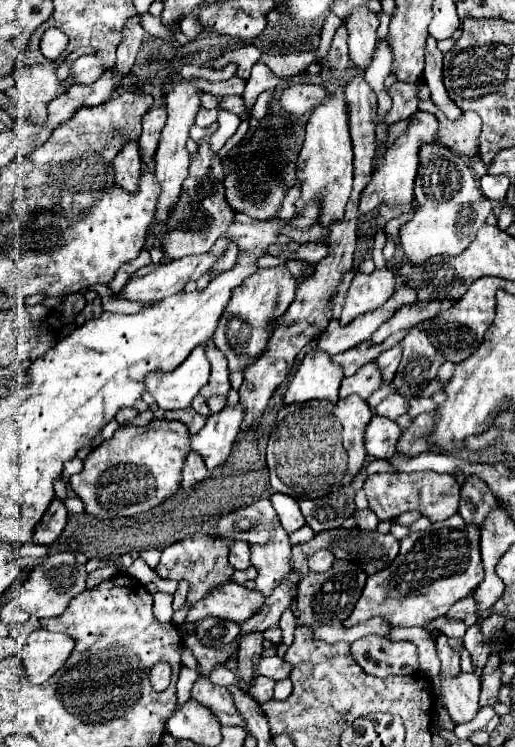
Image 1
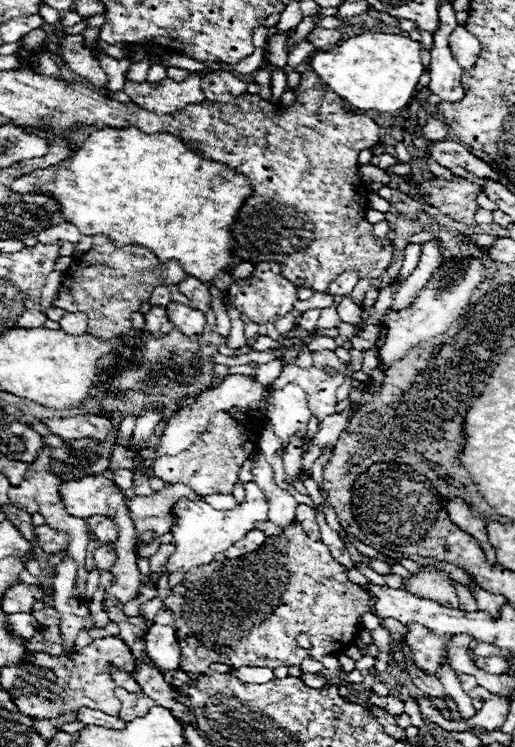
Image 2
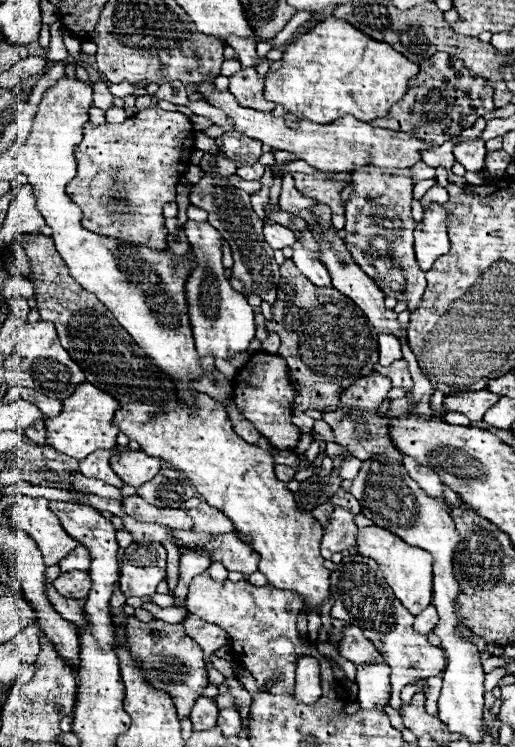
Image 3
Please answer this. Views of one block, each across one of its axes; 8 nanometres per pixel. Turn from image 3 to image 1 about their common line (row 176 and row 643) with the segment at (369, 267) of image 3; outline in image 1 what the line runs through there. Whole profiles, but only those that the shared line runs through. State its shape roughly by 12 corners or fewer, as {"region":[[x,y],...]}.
{"region":[[366,636],[351,655],[378,678],[418,674],[412,642]]}

